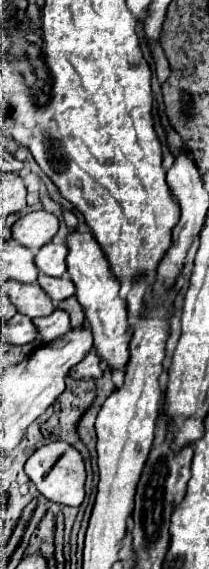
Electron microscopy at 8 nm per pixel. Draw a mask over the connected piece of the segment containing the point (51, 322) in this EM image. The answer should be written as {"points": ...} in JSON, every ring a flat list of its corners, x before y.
{"points":[[54,310,54,314,50,314,48,318,36,318,36,320,32,320,32,324,36,326,36,330,40,334,40,340,44,344,54,342,56,338,60,338,68,330,72,330,68,314,62,312,62,310]]}

